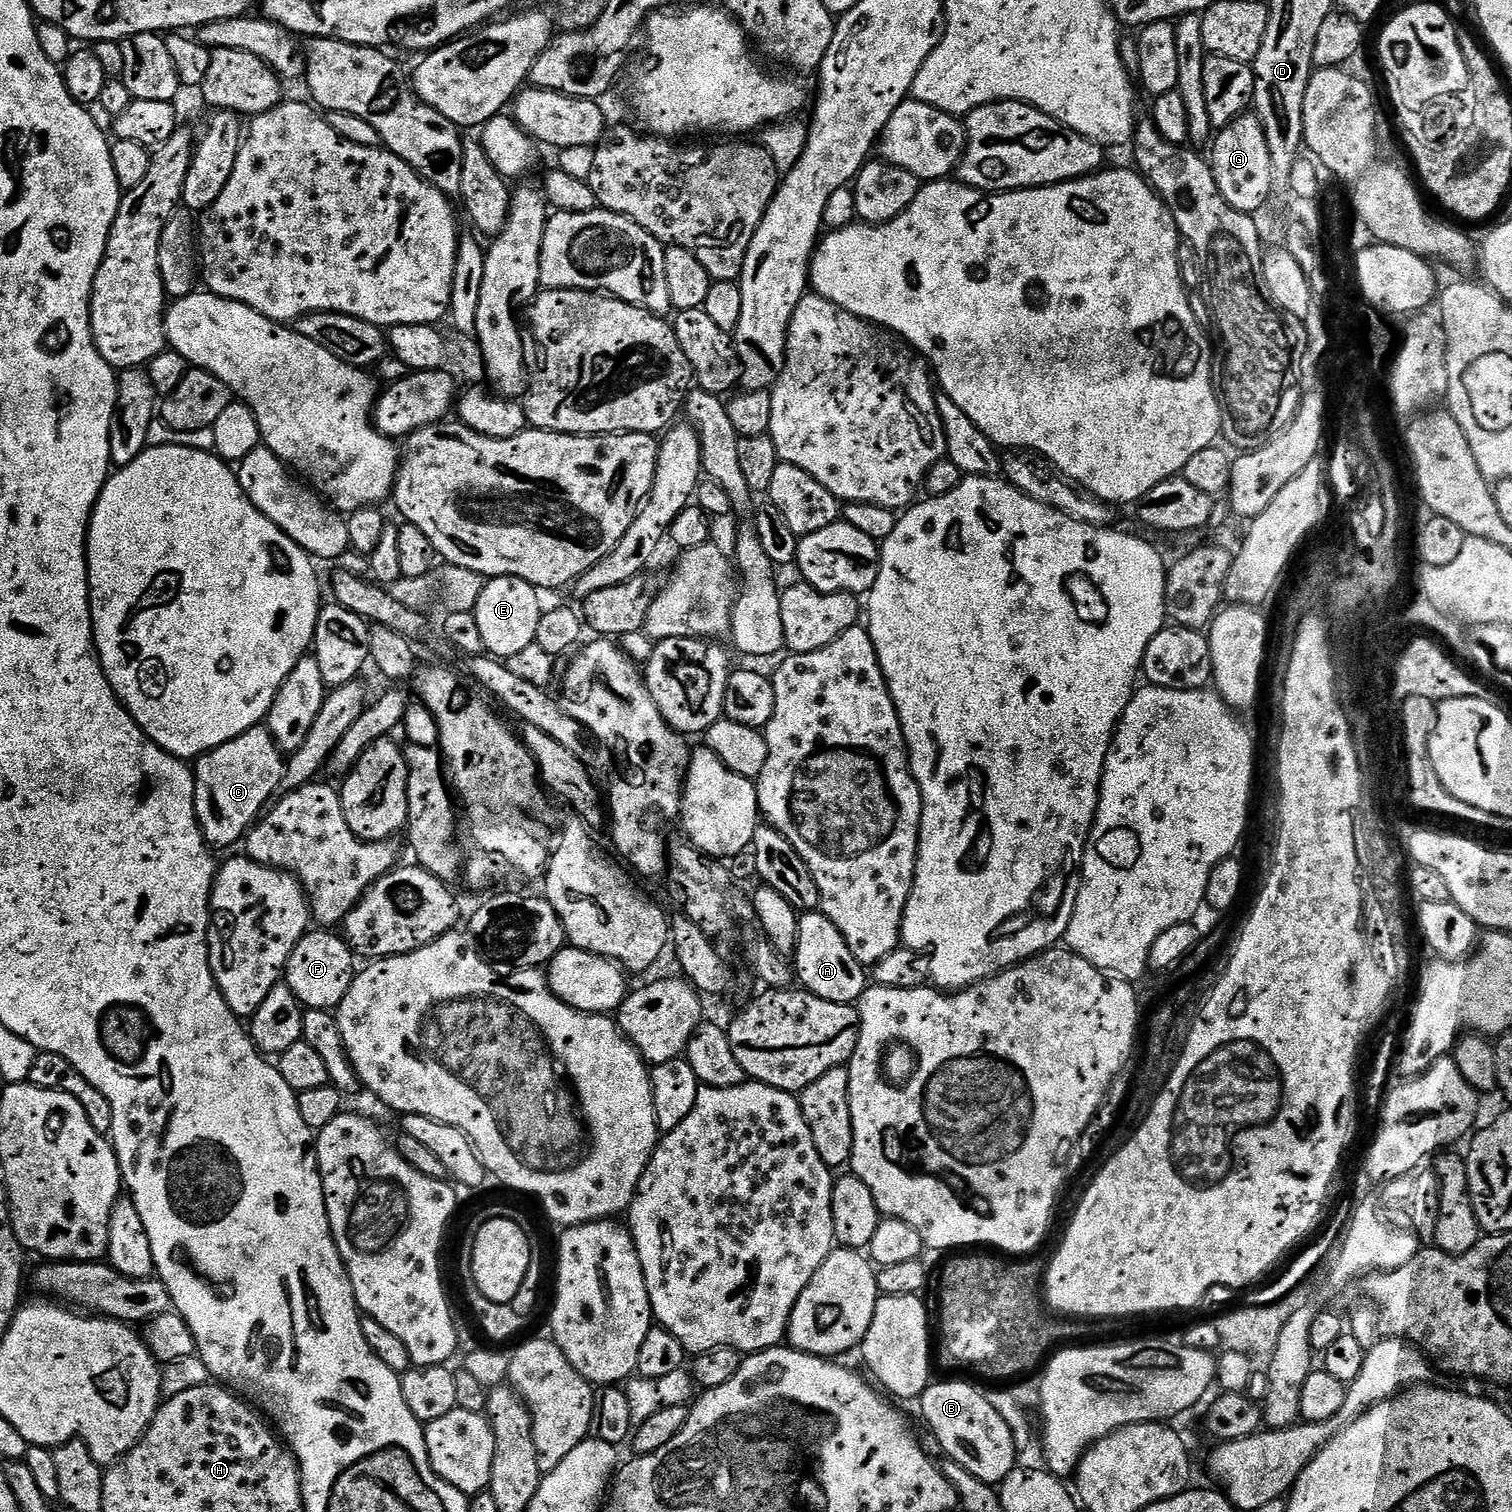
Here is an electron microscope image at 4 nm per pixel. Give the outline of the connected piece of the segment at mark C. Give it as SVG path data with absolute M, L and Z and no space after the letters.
M264 726L246 730L207 756L199 757L194 764L196 817L206 843L216 850L239 845L277 795L285 767L285 753L277 748L276 739Z

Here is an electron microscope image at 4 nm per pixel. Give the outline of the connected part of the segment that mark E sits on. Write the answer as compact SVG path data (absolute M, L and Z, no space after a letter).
M494 576L485 583L482 594L478 594L474 611L478 618L478 630L482 633L484 650L489 657L507 662L525 646L535 644L542 611L540 596L538 589L522 578Z

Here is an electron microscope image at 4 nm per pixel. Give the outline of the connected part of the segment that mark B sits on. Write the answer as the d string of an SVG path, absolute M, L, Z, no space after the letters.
M964 1380L929 1383L927 1390L918 1398L919 1404L929 1430L936 1435L941 1450L948 1455L947 1459L962 1465L967 1472L974 1474L974 1478L999 1486L1018 1467L1018 1449L1010 1426L1002 1422L998 1410L990 1406L987 1395L983 1391L980 1393L974 1385Z

